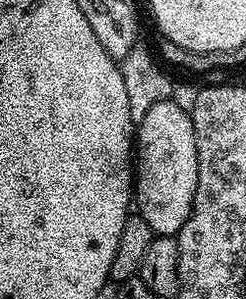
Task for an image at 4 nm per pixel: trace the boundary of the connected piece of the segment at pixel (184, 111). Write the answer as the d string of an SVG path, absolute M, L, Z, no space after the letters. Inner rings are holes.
M169 98L158 102L158 106L150 106L150 110L146 110L146 118L142 118L142 122L134 128L134 204L138 215L158 236L175 236L182 230L186 218L190 218L192 213L198 186L198 146L194 138L194 122L189 109L174 101Z

